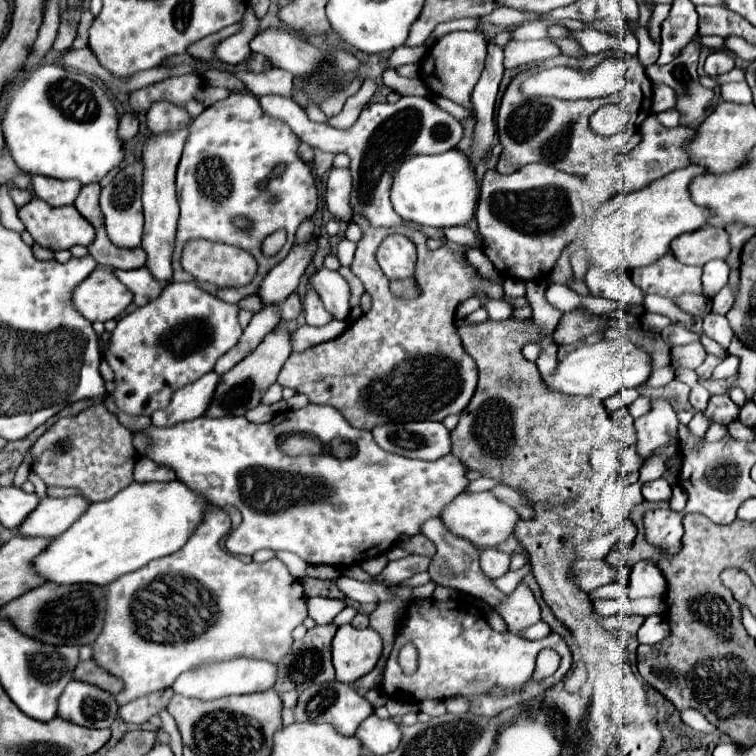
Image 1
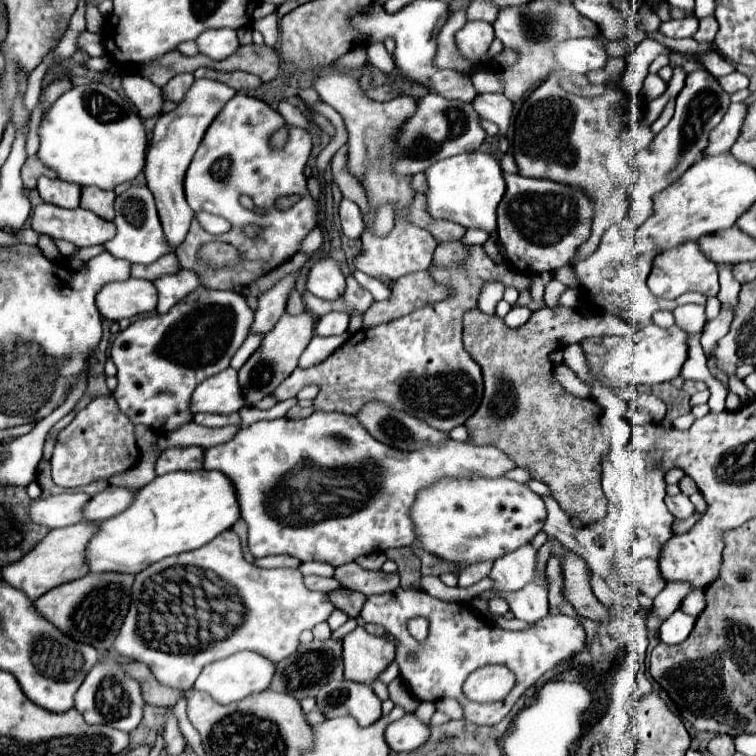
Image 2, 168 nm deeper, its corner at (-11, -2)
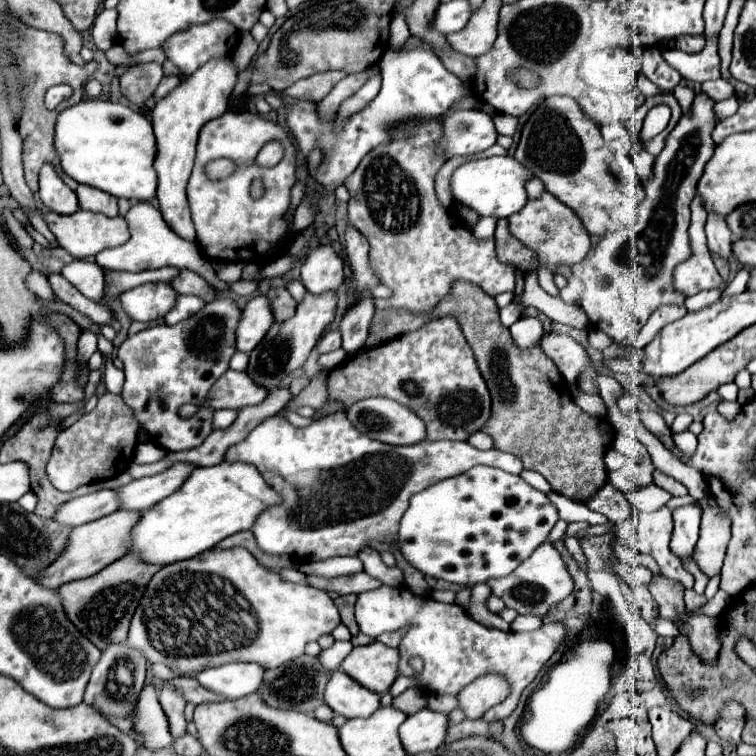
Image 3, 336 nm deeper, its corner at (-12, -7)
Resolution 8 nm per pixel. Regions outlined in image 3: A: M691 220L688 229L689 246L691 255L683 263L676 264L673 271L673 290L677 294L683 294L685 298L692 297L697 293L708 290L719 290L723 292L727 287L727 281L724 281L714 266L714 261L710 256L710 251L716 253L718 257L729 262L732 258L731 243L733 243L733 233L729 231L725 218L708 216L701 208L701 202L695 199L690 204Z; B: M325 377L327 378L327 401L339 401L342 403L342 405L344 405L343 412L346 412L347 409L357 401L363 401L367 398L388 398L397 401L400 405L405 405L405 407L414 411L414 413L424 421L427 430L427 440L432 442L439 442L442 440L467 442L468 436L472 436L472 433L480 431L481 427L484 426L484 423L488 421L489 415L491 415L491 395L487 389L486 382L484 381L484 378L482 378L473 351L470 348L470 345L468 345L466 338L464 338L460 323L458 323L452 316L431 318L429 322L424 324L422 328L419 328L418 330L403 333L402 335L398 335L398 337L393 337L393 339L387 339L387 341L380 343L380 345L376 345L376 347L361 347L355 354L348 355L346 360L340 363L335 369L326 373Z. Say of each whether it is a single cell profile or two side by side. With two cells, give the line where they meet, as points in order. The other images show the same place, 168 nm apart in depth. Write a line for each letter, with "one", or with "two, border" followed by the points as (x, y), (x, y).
A: two, border (708, 216), (705, 221), (704, 232), (706, 246), (709, 251)
B: one

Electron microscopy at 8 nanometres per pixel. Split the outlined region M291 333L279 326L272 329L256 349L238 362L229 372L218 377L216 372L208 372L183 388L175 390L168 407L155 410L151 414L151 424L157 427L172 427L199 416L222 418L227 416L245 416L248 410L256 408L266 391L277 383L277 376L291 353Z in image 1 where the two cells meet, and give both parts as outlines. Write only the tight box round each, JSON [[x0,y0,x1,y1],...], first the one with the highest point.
[[203,326,291,418],[151,372,218,427]]

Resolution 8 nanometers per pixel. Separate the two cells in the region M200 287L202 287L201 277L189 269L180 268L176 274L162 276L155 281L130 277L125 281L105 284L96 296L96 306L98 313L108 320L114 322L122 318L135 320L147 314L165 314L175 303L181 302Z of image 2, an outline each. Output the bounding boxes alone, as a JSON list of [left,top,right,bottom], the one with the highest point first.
[[153,268,202,314],[96,277,158,322]]

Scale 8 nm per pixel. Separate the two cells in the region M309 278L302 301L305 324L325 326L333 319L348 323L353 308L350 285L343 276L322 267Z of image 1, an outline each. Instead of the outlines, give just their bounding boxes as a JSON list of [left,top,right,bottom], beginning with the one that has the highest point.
[[309,267,351,323],[303,284,333,326]]

